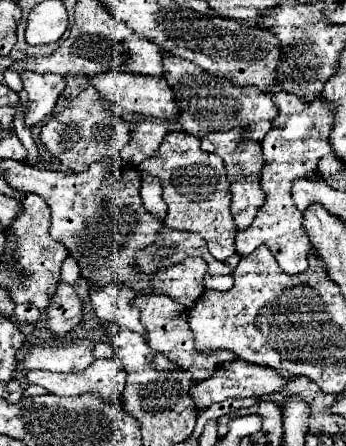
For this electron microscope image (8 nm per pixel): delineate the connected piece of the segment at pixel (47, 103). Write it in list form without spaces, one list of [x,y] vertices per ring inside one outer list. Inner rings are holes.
[[[20,71],[24,91],[30,97],[28,109],[26,109],[26,123],[34,125],[42,119],[46,119],[60,95],[60,91],[66,87],[64,77],[52,75],[52,73],[34,73],[34,71]]]

